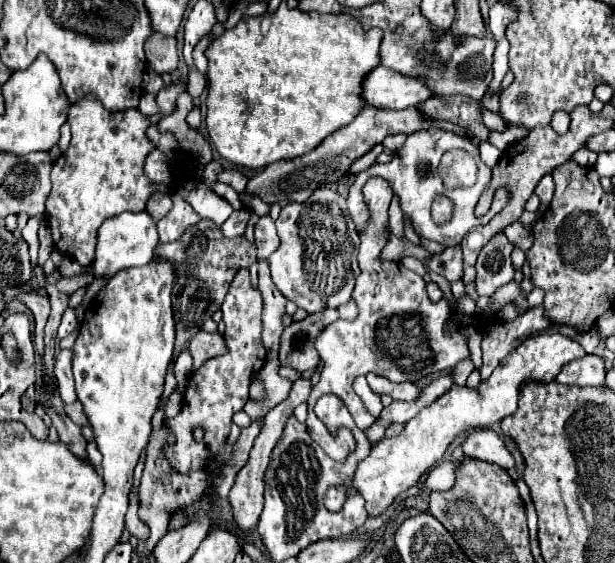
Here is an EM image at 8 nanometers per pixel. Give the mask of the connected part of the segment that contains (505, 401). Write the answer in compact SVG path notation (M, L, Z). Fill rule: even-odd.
M560 332L532 336L522 342L512 354L508 354L492 372L492 376L478 386L478 390L470 390L466 386L458 388L454 385L436 402L422 408L410 422L404 424L404 430L396 438L382 438L370 448L370 454L362 462L358 462L352 478L352 488L366 500L368 516L384 514L398 494L418 484L420 476L442 460L454 436L470 428L490 426L514 414L522 382L530 378L540 382L552 382L564 364L582 356L586 356L584 348L576 340Z

